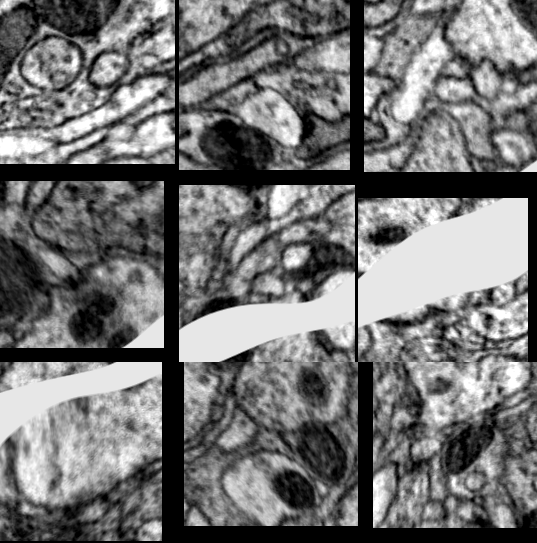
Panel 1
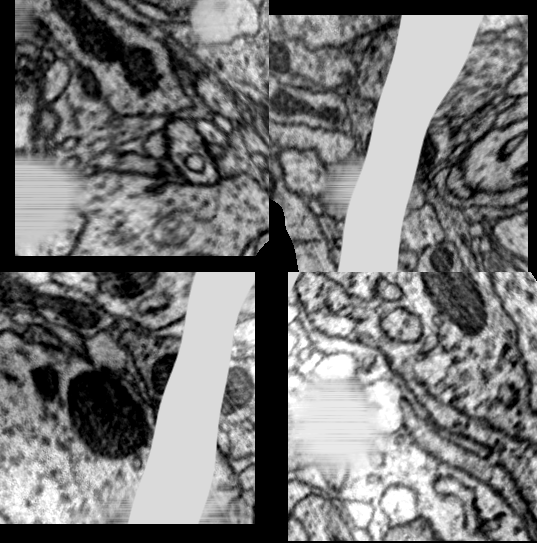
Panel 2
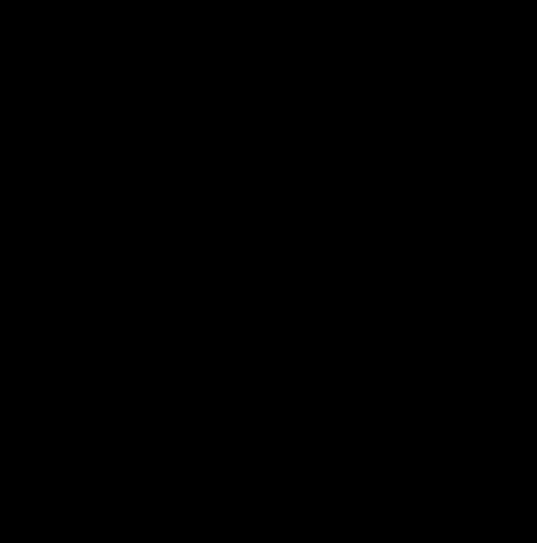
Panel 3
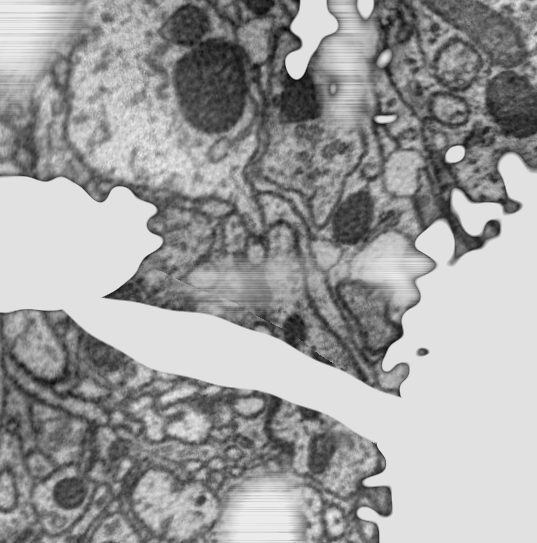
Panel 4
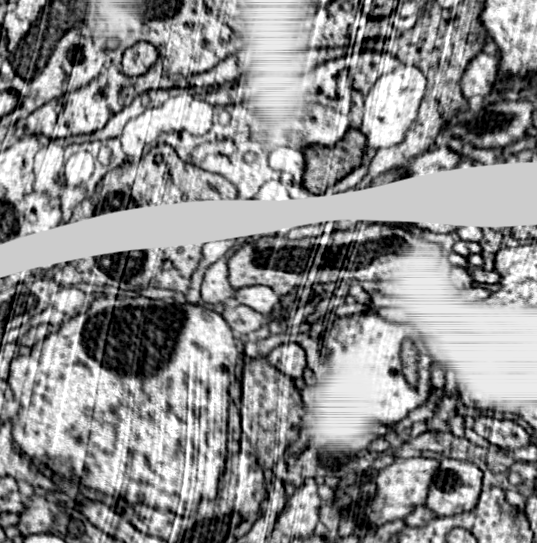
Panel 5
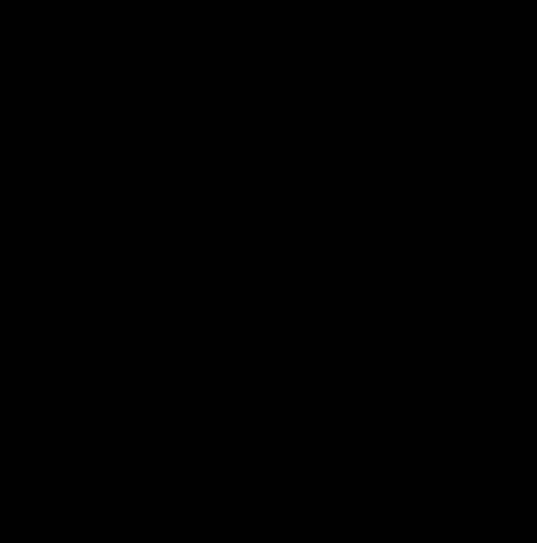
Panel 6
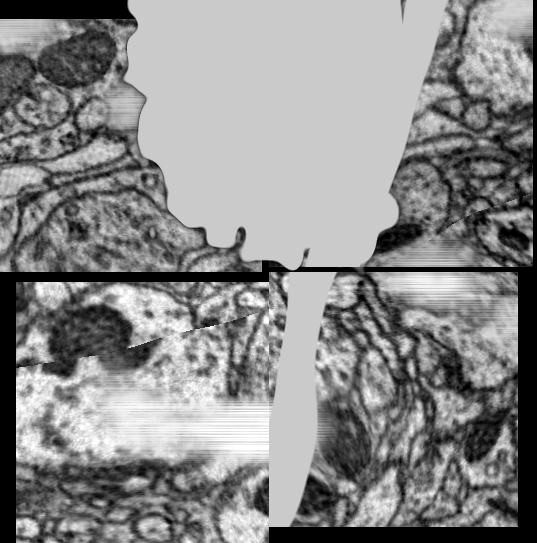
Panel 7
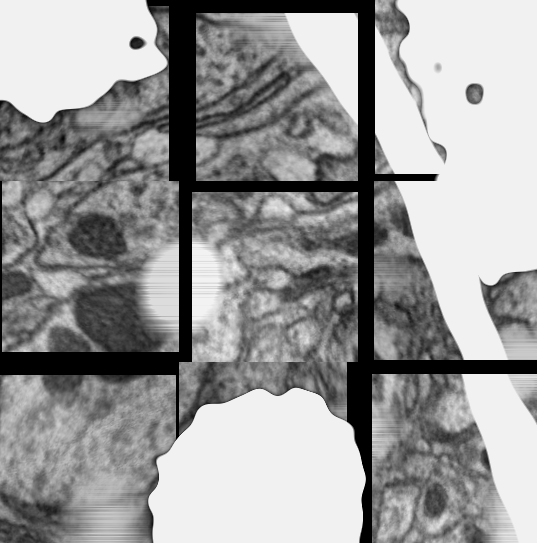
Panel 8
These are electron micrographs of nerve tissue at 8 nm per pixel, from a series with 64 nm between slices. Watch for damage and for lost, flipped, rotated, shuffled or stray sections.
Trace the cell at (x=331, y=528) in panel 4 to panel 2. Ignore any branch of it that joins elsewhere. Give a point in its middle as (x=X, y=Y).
(x=209, y=131)

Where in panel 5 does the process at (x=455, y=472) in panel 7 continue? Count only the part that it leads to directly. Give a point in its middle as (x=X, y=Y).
(x=420, y=516)

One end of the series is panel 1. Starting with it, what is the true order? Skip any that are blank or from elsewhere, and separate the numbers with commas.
1, 7, 4, 8, 2, 5

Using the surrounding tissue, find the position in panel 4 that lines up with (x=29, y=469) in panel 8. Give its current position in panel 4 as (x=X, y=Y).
(x=114, y=6)

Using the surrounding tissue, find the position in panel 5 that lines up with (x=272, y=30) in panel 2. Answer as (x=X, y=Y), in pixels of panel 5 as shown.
(x=180, y=521)

